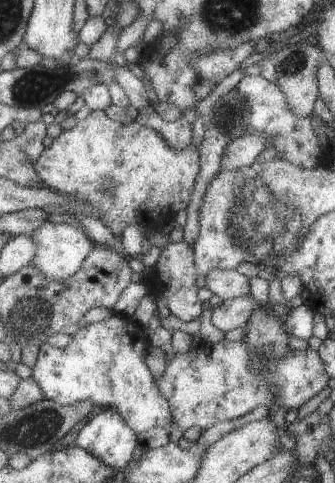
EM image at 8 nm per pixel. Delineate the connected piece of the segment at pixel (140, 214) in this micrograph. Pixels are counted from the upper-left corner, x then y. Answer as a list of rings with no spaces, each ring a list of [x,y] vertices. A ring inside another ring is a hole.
[[[91,110],[84,119],[77,120],[71,129],[62,130],[49,141],[36,159],[34,168],[45,186],[78,202],[85,200],[91,204],[100,213],[102,225],[119,238],[126,225],[141,223],[144,228],[157,230],[173,221],[177,211],[184,209],[191,199],[200,171],[198,150],[191,148],[170,149],[159,134],[135,120],[129,123],[115,122],[105,116],[103,110]]]

